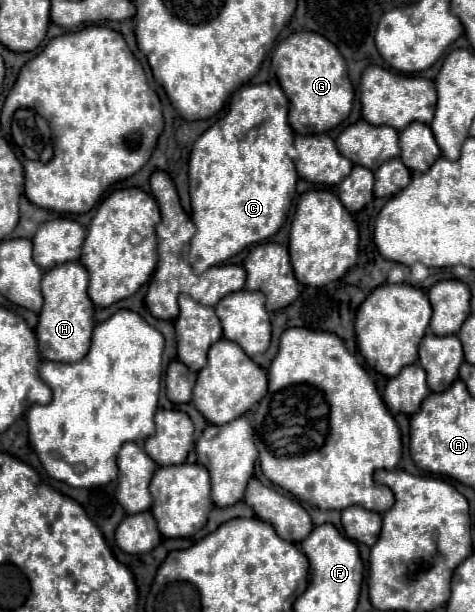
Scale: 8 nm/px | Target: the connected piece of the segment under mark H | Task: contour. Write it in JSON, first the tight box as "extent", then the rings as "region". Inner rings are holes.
{"extent":[35,262,95,362],"region":[[[81,262],[59,264],[45,272],[41,280],[41,292],[45,298],[43,310],[39,314],[39,324],[35,328],[39,340],[39,352],[45,360],[55,362],[77,362],[85,356],[91,346],[91,332],[95,328],[93,312],[95,306],[87,296],[89,286],[89,272]]]}

